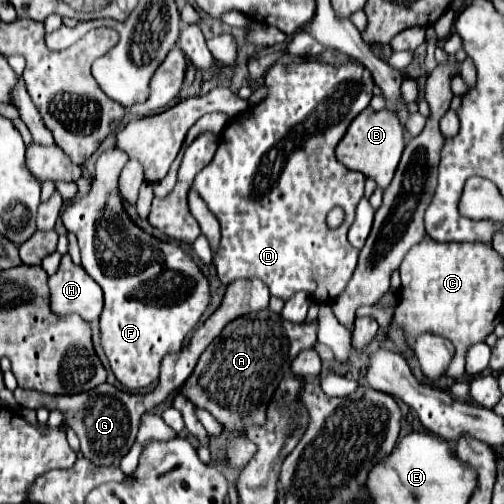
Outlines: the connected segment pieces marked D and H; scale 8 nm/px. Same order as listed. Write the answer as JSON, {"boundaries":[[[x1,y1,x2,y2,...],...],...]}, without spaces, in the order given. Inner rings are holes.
{"boundaries":[[[303,60,273,64,265,74,263,86,269,88,267,100,229,120,219,136,213,160,195,176,191,186,221,224,221,246,213,256,213,264,223,284,239,278,259,278,277,298,289,300,295,292,305,290,315,302,331,302,345,290,357,266,359,250,349,244,347,230,363,198,365,182,361,172,347,170,337,162,335,148,351,120,369,106,375,82,371,72,357,62,327,66],[335,206,345,210,345,222,331,230,325,218]],[[69,254,61,258,59,270,49,278,51,310,55,314,79,314,83,320,93,322,103,308,101,286,71,260]]]}

